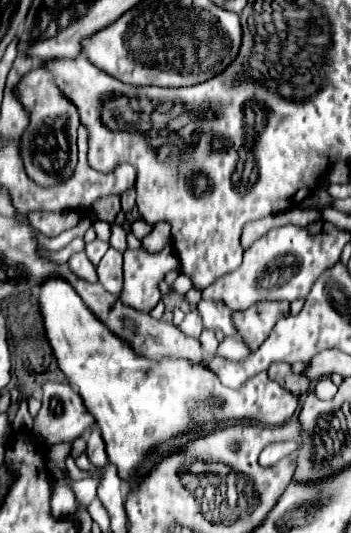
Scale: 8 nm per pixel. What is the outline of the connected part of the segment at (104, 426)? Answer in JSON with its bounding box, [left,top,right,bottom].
[39,279,299,481]

